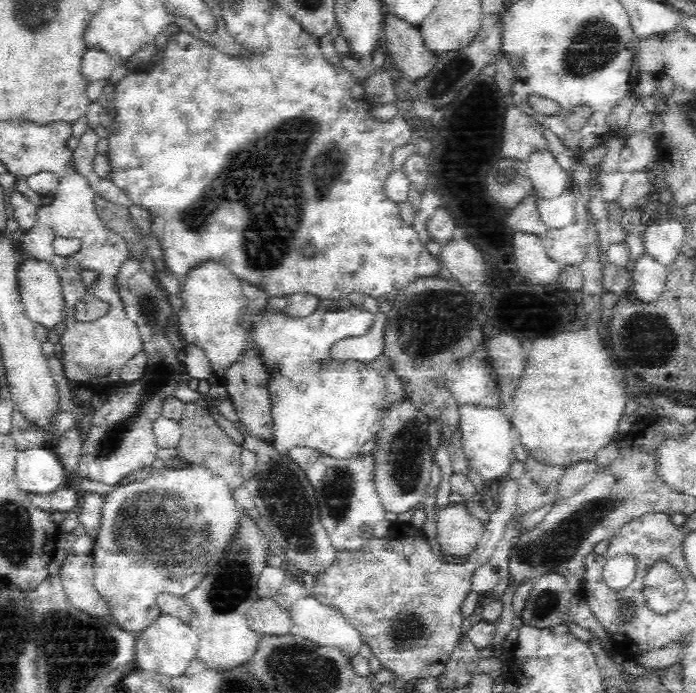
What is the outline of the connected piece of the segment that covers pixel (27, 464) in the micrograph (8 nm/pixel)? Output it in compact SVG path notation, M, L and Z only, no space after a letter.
M32 448L18 452L16 480L28 494L50 496L68 484L68 472L52 448Z

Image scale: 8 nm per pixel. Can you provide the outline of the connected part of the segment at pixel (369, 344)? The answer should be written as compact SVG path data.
M376 312L374 324L370 326L368 334L360 338L344 338L336 342L330 348L330 360L354 360L354 362L372 362L376 356L384 354L386 348L386 326L388 326L388 316L382 312Z

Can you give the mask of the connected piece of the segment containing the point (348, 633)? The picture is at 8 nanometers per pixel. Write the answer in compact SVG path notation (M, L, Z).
M306 596L302 600L298 600L290 610L290 620L292 620L292 636L302 636L310 642L316 642L318 646L334 646L338 650L342 650L346 656L354 658L356 654L360 654L360 646L364 644L362 634L336 610L330 606L324 606L318 598L314 596Z

